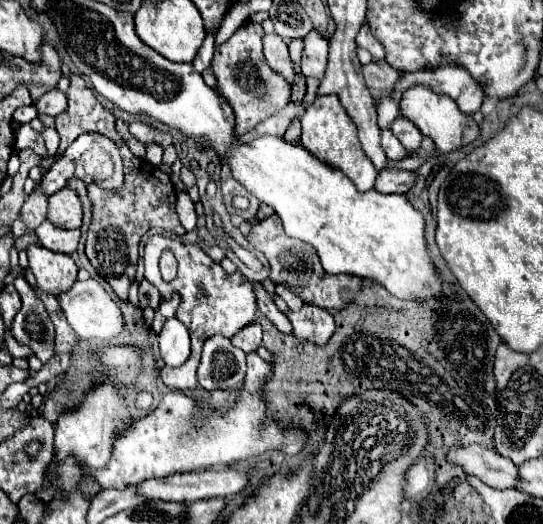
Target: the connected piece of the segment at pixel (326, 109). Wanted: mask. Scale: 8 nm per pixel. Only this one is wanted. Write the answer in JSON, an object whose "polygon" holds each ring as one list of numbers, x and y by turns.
{"polygon":[[318,96,314,104,308,106,308,110,302,116,300,144,324,164,342,170,360,192,368,192,374,188,374,180,378,172,376,168,372,168,370,160,364,156,364,150,360,148,360,140,356,134,356,124,340,104,338,96]]}

